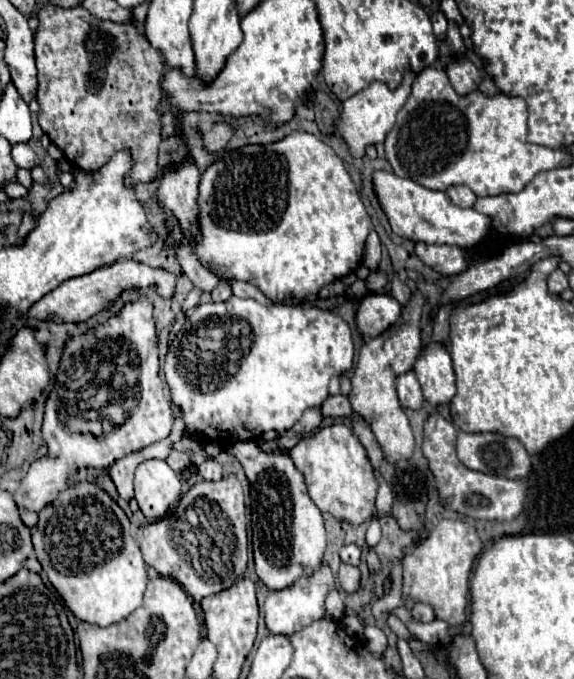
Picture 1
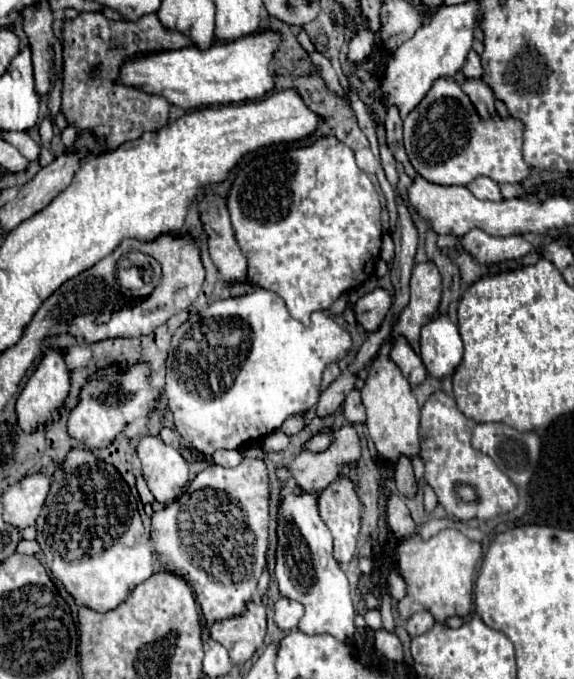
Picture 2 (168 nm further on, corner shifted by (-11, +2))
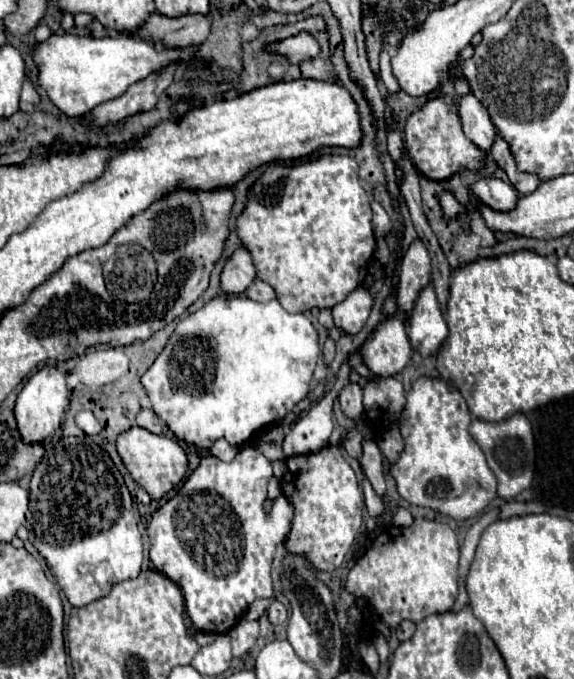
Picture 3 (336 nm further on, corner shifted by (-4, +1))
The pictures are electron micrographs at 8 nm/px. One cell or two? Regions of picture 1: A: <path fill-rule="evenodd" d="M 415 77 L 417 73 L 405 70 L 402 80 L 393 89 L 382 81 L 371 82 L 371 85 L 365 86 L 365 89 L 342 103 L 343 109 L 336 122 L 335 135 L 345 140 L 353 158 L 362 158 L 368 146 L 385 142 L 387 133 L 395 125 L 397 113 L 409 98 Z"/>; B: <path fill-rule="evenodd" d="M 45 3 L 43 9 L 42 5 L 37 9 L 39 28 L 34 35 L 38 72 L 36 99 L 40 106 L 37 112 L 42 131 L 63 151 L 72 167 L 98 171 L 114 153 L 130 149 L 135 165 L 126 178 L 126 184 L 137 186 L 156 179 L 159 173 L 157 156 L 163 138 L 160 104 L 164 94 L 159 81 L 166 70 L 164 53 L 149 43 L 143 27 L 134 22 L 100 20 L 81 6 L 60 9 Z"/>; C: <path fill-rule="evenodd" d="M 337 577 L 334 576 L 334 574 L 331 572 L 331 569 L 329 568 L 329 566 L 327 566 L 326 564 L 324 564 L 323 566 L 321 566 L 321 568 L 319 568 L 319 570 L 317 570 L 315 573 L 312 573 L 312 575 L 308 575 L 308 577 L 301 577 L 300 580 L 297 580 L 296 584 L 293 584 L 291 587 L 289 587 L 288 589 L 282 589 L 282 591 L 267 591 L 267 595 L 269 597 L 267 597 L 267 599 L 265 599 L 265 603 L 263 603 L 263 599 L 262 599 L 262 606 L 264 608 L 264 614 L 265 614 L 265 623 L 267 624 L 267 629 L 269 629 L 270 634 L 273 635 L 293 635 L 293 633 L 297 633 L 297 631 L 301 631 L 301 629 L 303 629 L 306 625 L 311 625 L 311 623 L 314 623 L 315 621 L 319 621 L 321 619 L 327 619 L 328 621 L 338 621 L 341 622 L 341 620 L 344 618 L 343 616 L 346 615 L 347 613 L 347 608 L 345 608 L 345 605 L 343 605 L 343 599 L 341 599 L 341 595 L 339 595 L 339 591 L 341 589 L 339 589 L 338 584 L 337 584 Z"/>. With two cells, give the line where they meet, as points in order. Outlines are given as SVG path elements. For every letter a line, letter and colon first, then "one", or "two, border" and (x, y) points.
A: one
B: one
C: two, border (337, 587), (332, 588), (324, 597), (324, 618)

